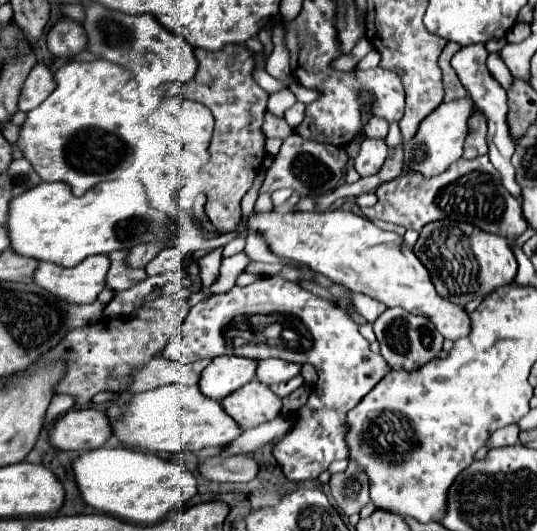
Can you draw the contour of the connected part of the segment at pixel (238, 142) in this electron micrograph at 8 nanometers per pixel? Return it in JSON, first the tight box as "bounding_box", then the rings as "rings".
{"bounding_box":[160,45,268,233],"rings":[[[226,45],[222,51],[204,51],[204,49],[196,49],[196,59],[198,59],[198,73],[192,81],[188,83],[168,83],[164,87],[160,87],[162,93],[166,95],[180,95],[184,99],[192,99],[198,101],[202,105],[206,105],[214,119],[214,137],[210,143],[210,161],[204,165],[204,191],[206,191],[206,215],[212,221],[212,225],[220,231],[220,233],[228,233],[232,229],[236,229],[238,221],[240,221],[240,199],[242,195],[250,189],[256,173],[262,167],[262,161],[266,157],[266,149],[264,149],[264,133],[262,133],[262,121],[264,121],[264,111],[266,111],[266,103],[268,103],[268,93],[256,85],[256,81],[252,79],[252,71],[254,71],[254,61],[252,55],[242,47],[242,45]]]}

